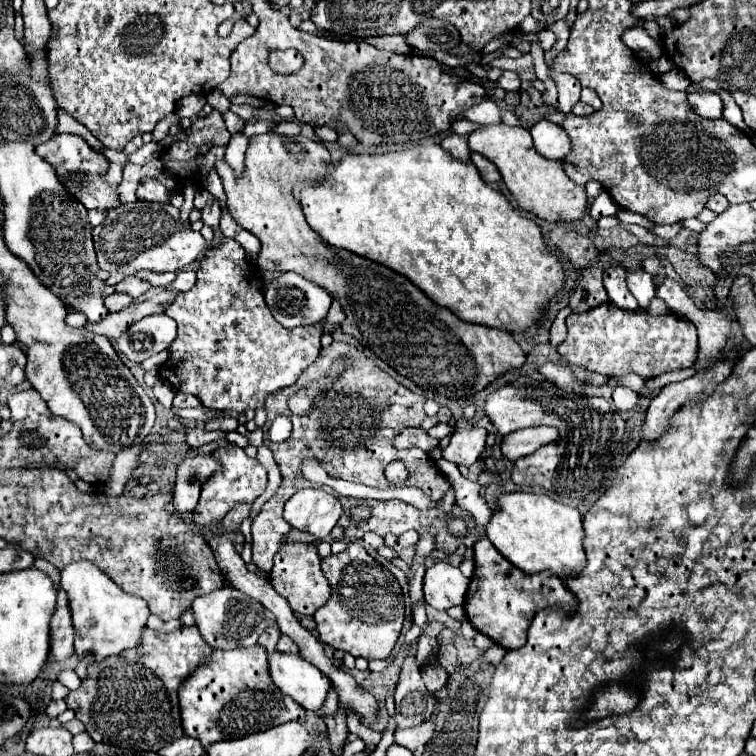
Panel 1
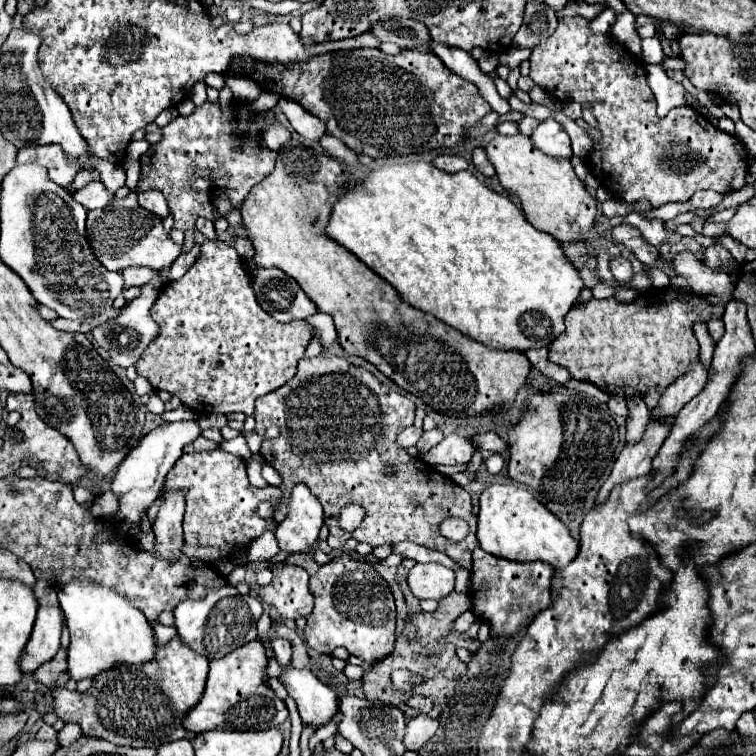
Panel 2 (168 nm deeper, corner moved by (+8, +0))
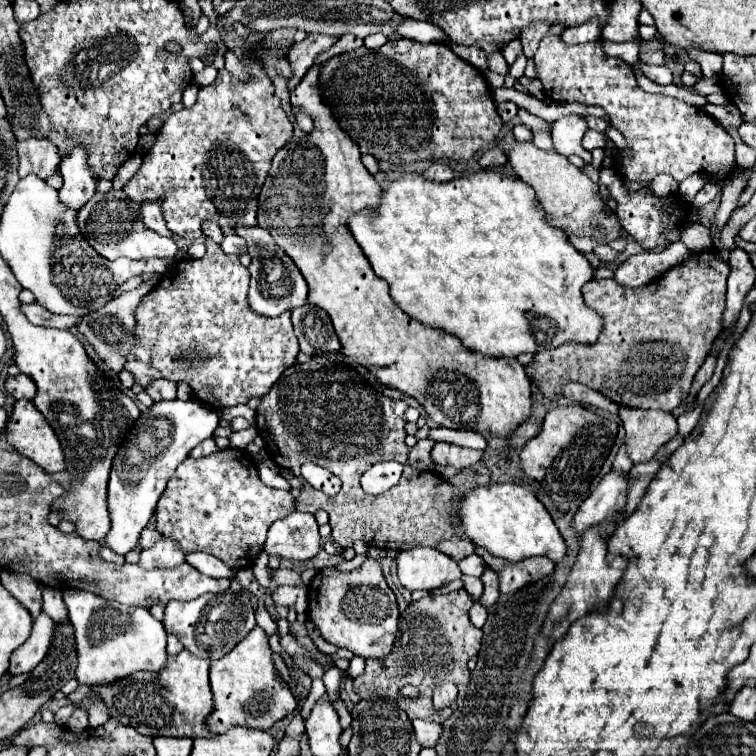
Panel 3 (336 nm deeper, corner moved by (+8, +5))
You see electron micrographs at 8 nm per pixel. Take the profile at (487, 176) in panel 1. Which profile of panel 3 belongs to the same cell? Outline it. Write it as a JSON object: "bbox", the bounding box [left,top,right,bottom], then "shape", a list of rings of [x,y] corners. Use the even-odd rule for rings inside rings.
{"bbox":[478,146,508,168],"shape":[[[494,146],[494,148],[488,148],[488,150],[482,154],[482,158],[480,158],[478,162],[480,162],[482,168],[494,168],[494,166],[506,164],[506,160],[508,160],[508,158],[506,158],[504,150],[498,148],[498,146]]]}

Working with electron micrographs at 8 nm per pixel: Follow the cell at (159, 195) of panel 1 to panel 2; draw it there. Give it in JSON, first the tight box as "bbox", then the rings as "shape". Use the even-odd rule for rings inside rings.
{"bbox":[138,189,170,219],"shape":[[[148,189],[148,191],[144,191],[144,193],[138,193],[138,203],[140,203],[144,209],[156,213],[156,215],[162,217],[162,219],[170,213],[164,195],[158,193],[156,189]]]}

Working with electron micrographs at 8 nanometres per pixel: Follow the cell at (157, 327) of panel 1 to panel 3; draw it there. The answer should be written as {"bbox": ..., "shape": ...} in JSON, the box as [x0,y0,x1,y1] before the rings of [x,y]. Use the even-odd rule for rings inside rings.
{"bbox":[76,280,154,374],"shape":[[[154,280],[150,282],[144,282],[142,286],[138,286],[136,290],[132,292],[126,292],[118,298],[112,298],[106,306],[102,306],[100,310],[96,312],[90,312],[86,314],[80,324],[76,326],[78,332],[86,338],[86,342],[96,350],[96,354],[100,356],[100,360],[114,372],[118,374],[124,366],[124,356],[128,354],[128,348],[132,348],[132,328],[134,328],[134,310],[136,306],[140,304],[142,296],[148,294],[152,288],[154,288]]]}

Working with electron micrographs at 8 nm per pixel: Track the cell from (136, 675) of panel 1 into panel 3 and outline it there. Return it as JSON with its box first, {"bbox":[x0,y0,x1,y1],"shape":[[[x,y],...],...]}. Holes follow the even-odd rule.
{"bbox":[94,650,214,738],"shape":[[[182,650],[178,656],[168,656],[168,664],[160,672],[144,672],[142,678],[124,678],[116,684],[94,686],[94,698],[102,698],[110,708],[110,716],[116,716],[122,724],[134,726],[146,736],[186,736],[186,738],[214,738],[206,726],[212,712],[212,690],[208,680],[210,660],[192,656]]]}

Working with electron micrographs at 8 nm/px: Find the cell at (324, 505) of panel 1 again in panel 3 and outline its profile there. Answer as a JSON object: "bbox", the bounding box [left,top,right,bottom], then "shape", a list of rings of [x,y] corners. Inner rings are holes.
{"bbox":[264,512,320,562],"shape":[[[292,512],[268,528],[264,552],[292,562],[304,562],[318,554],[320,534],[314,514]]]}

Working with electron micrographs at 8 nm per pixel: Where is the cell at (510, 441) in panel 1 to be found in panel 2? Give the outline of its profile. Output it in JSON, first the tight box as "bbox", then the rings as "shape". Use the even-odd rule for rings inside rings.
{"bbox":[472,431,508,455],"shape":[[[494,431],[478,435],[476,439],[472,439],[472,443],[478,445],[480,449],[486,449],[486,451],[492,451],[492,453],[500,453],[500,455],[508,449],[508,443],[500,435],[496,435]]]}

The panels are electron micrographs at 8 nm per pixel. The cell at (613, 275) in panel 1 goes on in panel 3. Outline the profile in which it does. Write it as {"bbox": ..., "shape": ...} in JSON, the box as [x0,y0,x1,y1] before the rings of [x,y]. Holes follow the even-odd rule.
{"bbox":[599,168,692,248],"shape":[[[602,168],[599,172],[600,182],[604,182],[610,190],[610,194],[616,198],[618,202],[618,208],[616,208],[616,214],[618,214],[618,220],[622,224],[622,228],[642,246],[642,248],[664,248],[666,242],[678,242],[680,240],[680,226],[684,226],[688,222],[688,216],[690,216],[690,210],[692,206],[682,198],[678,196],[678,202],[676,202],[676,196],[670,194],[666,198],[658,198],[650,188],[640,188],[638,192],[630,194],[620,176],[616,176],[616,172],[612,168]],[[668,206],[668,208],[666,208]],[[678,222],[678,226],[676,226]],[[666,226],[672,226],[670,230]]]}

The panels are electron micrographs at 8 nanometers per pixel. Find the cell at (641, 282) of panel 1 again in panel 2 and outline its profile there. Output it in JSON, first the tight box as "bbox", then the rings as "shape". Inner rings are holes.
{"bbox":[610,257,634,285],"shape":[[[614,257],[610,261],[610,271],[612,275],[616,277],[616,281],[620,285],[630,285],[632,279],[634,279],[634,269],[632,269],[632,263],[626,259],[626,257]]]}

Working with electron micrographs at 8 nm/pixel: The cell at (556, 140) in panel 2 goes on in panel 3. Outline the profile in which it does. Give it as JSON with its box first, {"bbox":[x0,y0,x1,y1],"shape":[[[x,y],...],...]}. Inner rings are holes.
{"bbox":[552,116,592,163],"shape":[[[562,116],[552,124],[554,148],[562,156],[578,154],[585,163],[592,162],[592,154],[582,148],[582,136],[586,134],[588,124],[584,116]]]}

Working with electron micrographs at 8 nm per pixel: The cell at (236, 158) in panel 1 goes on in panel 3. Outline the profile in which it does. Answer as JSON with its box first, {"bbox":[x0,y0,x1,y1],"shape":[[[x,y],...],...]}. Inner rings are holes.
{"bbox":[236,226,308,316],"shape":[[[260,226],[236,228],[236,234],[240,234],[246,240],[248,254],[252,258],[252,262],[248,266],[248,272],[250,272],[248,304],[250,304],[250,308],[260,316],[280,316],[286,310],[306,304],[308,284],[306,284],[304,276],[292,262],[292,258],[278,244],[274,244],[272,236],[266,230],[262,230]]]}

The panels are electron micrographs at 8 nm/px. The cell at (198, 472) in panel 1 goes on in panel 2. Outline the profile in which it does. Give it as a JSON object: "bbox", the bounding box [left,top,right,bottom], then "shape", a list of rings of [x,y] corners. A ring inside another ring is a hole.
{"bbox":[154,489,184,559],"shape":[[[174,489],[172,493],[164,495],[162,499],[162,507],[158,511],[158,517],[154,521],[154,533],[156,533],[156,555],[164,557],[164,559],[172,559],[178,557],[182,551],[182,517],[184,517],[184,491],[182,489]]]}

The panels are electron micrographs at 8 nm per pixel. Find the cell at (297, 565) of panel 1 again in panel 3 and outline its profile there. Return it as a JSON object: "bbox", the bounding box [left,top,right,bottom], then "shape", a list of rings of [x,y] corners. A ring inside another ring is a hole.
{"bbox":[272,586,308,614],"shape":[[[282,586],[272,592],[272,600],[276,606],[286,606],[286,608],[296,608],[298,614],[306,612],[306,602],[308,602],[308,592],[306,588],[290,588]]]}

